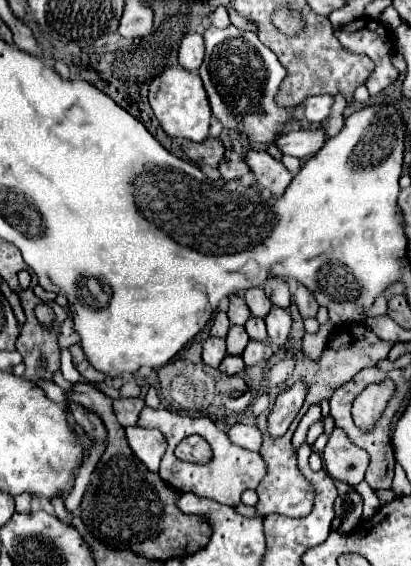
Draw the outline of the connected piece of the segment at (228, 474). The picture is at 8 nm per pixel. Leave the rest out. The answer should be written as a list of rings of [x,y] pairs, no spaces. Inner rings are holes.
[[[144,407],[138,419],[140,427],[154,427],[160,429],[168,441],[168,449],[164,455],[164,461],[160,465],[160,477],[162,481],[166,481],[170,487],[174,487],[176,491],[190,491],[190,493],[198,493],[200,497],[208,497],[214,499],[222,505],[238,505],[240,503],[240,495],[244,489],[256,489],[260,479],[266,473],[266,465],[260,457],[260,453],[252,453],[246,451],[238,445],[234,445],[228,435],[224,431],[220,431],[208,417],[188,417],[188,415],[180,415],[180,413],[172,413],[168,409],[152,409],[152,407]],[[184,435],[202,435],[212,451],[214,451],[214,459],[208,465],[196,465],[196,463],[186,463],[174,457],[174,449],[176,445],[184,439]]]

